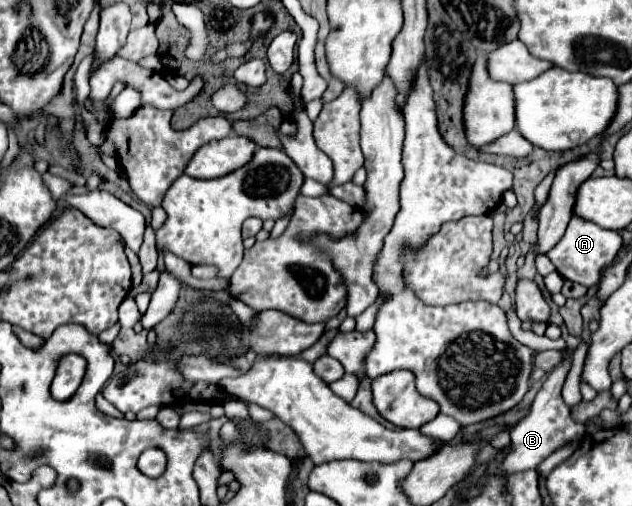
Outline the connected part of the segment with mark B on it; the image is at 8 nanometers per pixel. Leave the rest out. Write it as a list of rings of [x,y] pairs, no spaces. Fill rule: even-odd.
[[[566,349],[560,365],[554,367],[554,371],[550,373],[550,377],[544,381],[542,389],[538,391],[532,411],[526,419],[522,419],[510,433],[510,443],[512,443],[512,453],[504,459],[502,463],[502,471],[512,475],[518,471],[526,471],[526,469],[536,469],[538,463],[542,463],[552,451],[560,449],[564,443],[568,441],[580,441],[586,435],[586,427],[580,423],[574,423],[570,419],[570,409],[562,399],[562,387],[566,381],[566,375],[570,371],[572,365],[572,351]]]

